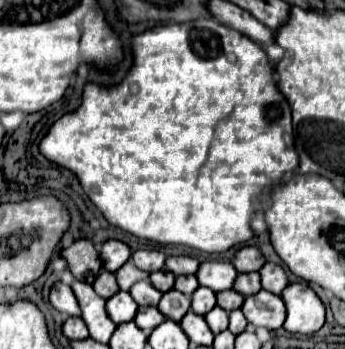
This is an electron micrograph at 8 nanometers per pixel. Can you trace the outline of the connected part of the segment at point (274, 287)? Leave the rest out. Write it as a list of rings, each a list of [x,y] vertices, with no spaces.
[[[266,263],[260,269],[260,275],[262,275],[262,289],[266,289],[270,293],[280,295],[282,289],[288,285],[288,275],[286,275],[286,271],[284,271],[282,265]]]

